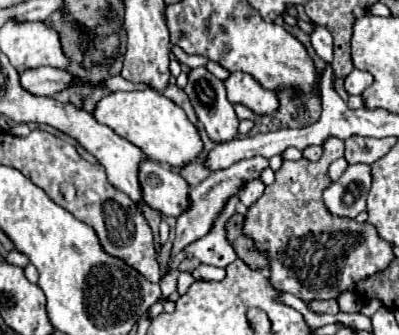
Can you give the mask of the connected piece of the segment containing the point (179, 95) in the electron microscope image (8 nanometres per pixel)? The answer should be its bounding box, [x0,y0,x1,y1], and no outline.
[169,81,199,125]

